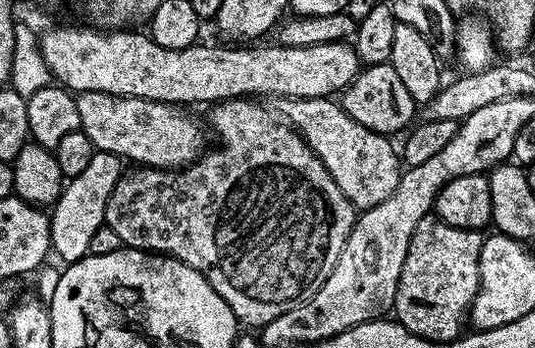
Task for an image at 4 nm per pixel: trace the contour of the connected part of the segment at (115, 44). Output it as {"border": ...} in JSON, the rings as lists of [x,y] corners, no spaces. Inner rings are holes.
{"border":[[[57,26],[54,30],[49,30],[40,35],[40,45],[43,60],[46,61],[47,67],[50,68],[52,77],[56,79],[60,85],[66,90],[74,92],[107,92],[114,94],[120,98],[142,98],[148,102],[171,102],[174,104],[189,104],[185,102],[209,102],[208,104],[216,104],[219,102],[228,102],[231,98],[249,98],[257,96],[253,94],[270,94],[276,100],[284,100],[287,98],[328,98],[337,96],[344,91],[345,87],[350,86],[353,79],[357,77],[362,69],[363,63],[360,56],[357,55],[356,45],[350,44],[348,41],[332,42],[331,44],[315,44],[314,46],[282,46],[274,44],[274,46],[259,46],[263,44],[237,44],[241,46],[201,46],[202,44],[194,44],[176,50],[175,48],[162,48],[161,45],[155,44],[155,40],[149,37],[148,33],[132,34],[129,28],[113,28],[106,32],[101,28],[92,28],[88,30],[85,26]]]}

